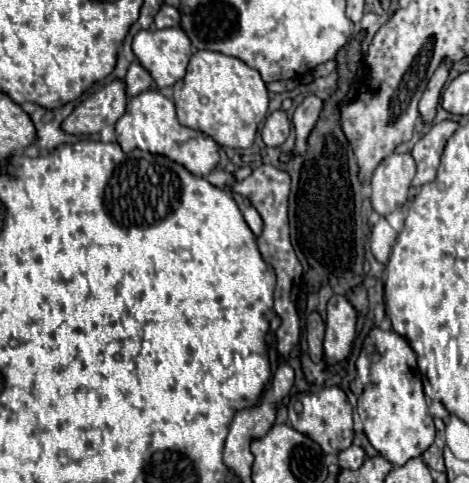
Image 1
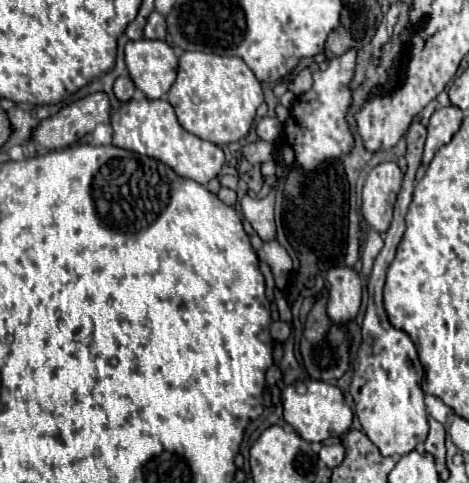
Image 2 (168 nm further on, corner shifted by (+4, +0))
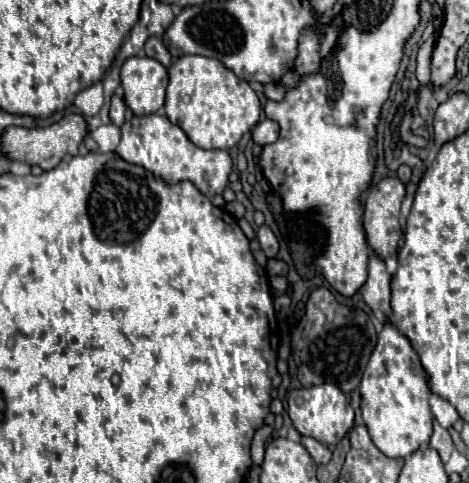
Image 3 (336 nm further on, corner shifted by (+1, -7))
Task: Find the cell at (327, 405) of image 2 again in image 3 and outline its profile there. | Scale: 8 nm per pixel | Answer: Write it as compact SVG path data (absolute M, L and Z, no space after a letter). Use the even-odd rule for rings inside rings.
M321 384L321 386L291 390L287 396L287 412L301 436L311 436L325 446L339 444L341 438L351 430L353 418L355 418L353 408L349 406L345 394L335 384Z

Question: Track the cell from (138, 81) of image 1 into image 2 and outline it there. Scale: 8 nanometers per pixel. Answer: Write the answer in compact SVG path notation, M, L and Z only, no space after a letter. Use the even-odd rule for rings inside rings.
M118 77L114 81L114 95L118 101L128 101L134 97L134 93L136 93L136 89L128 77Z

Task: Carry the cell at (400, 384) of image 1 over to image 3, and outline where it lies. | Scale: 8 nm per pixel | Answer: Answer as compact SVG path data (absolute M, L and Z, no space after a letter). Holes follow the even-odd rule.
M389 320L379 332L359 392L361 392L361 414L369 430L369 436L385 456L405 458L413 454L421 444L429 442L433 434L433 416L427 402L431 394L427 384L427 374L411 342Z

